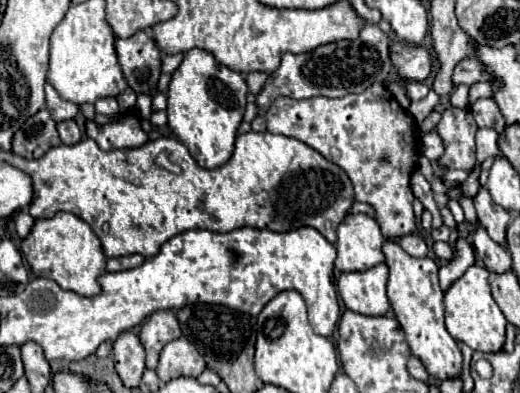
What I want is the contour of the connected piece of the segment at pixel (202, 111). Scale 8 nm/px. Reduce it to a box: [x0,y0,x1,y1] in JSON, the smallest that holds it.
[167,48,247,168]

